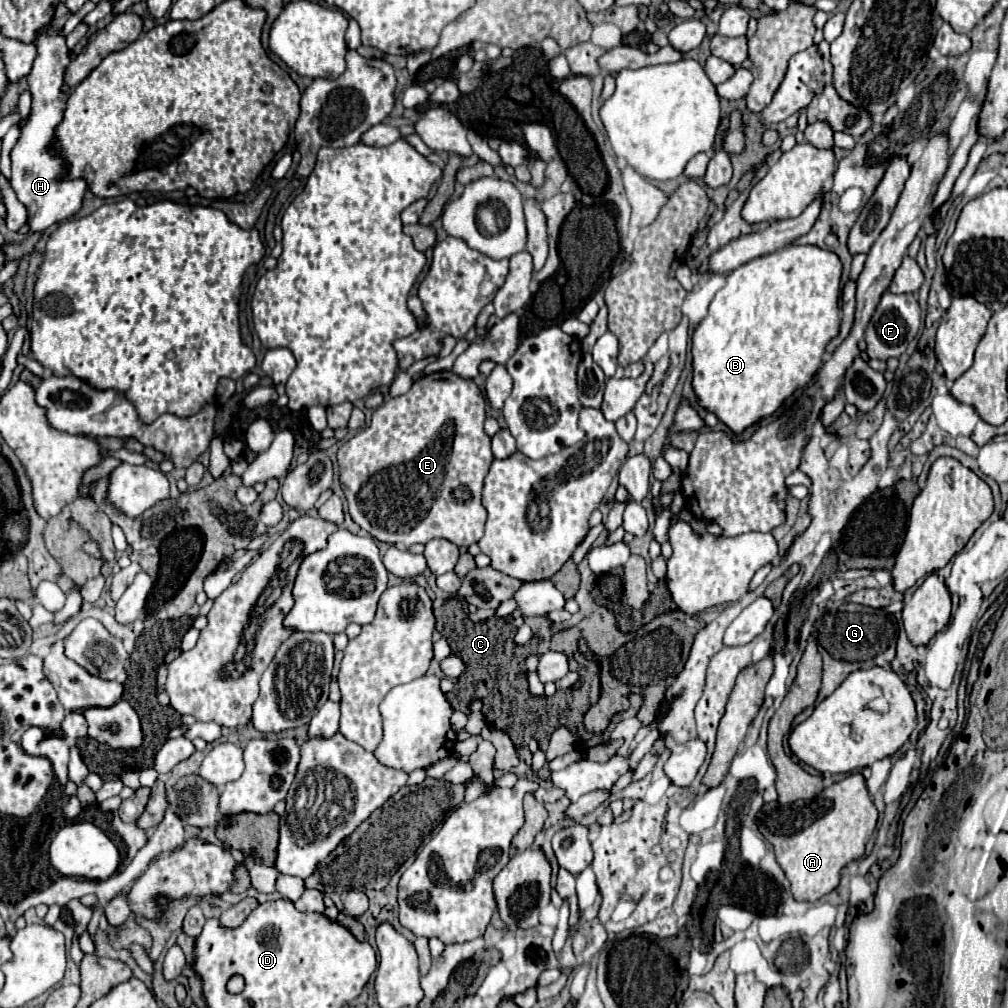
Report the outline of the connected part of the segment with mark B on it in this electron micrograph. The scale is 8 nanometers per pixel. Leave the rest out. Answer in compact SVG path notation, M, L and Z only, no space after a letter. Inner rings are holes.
M787 245L781 251L775 251L771 255L763 255L759 259L751 259L751 261L743 263L741 267L737 267L735 271L731 271L727 275L725 285L715 293L715 297L709 305L707 317L695 327L693 337L691 337L691 343L693 343L693 389L699 397L699 403L707 411L717 413L717 417L733 433L741 433L743 429L757 423L759 419L775 413L779 409L779 405L797 387L805 387L813 379L813 375L817 373L817 369L821 365L825 345L839 333L839 283L841 283L841 261L839 261L839 257L833 251L825 251L825 249L819 249L815 245Z

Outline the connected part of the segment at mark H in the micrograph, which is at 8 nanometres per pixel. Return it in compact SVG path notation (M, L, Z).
M45 25L45 29L39 33L35 45L37 45L37 59L33 63L31 73L27 75L29 89L33 95L31 115L27 125L21 129L19 141L15 149L11 151L13 161L13 175L11 185L17 193L17 199L27 207L27 223L29 223L29 235L41 233L43 229L71 217L79 211L83 193L87 191L87 183L83 179L65 179L65 161L55 155L55 151L49 147L53 141L55 127L59 125L63 117L63 109L67 103L67 93L61 93L63 85L63 73L69 65L69 51L65 45L65 37L59 33L49 31L51 25Z

